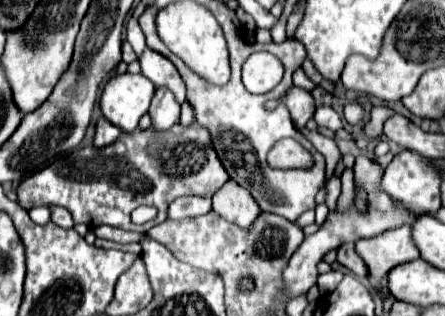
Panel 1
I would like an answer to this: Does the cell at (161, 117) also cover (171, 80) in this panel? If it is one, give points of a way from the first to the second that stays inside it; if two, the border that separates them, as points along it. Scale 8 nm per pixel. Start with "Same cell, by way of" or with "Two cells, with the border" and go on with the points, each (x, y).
Two cells, with the border (157, 88), (169, 89), (174, 94), (175, 100), (181, 106)

